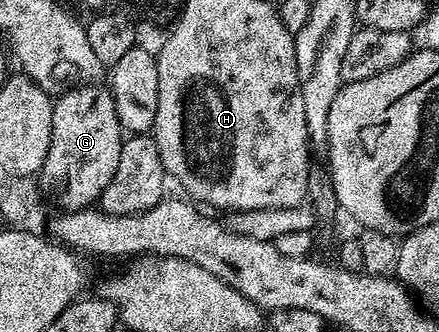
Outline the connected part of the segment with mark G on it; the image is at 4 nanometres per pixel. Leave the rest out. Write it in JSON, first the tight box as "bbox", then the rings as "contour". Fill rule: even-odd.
{"bbox":[36,83,124,210],"contour":[[[83,83],[70,88],[54,100],[52,110],[52,142],[48,142],[48,158],[44,158],[44,166],[36,180],[41,191],[51,196],[63,209],[77,210],[97,205],[102,192],[112,182],[112,174],[116,174],[116,166],[120,162],[120,150],[124,133],[116,118],[116,102],[112,98],[109,87],[101,83]]]}

